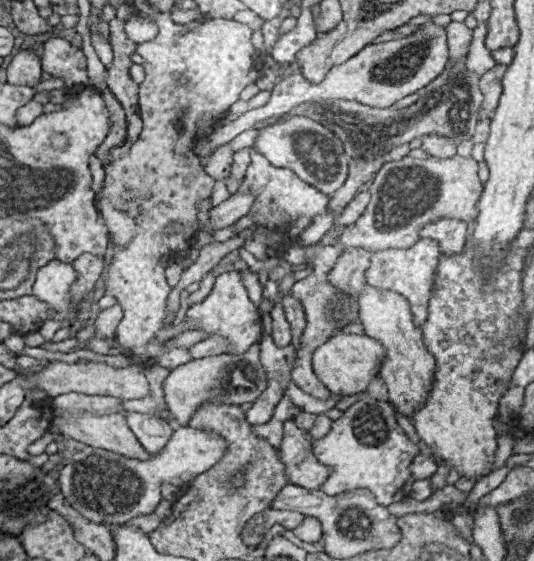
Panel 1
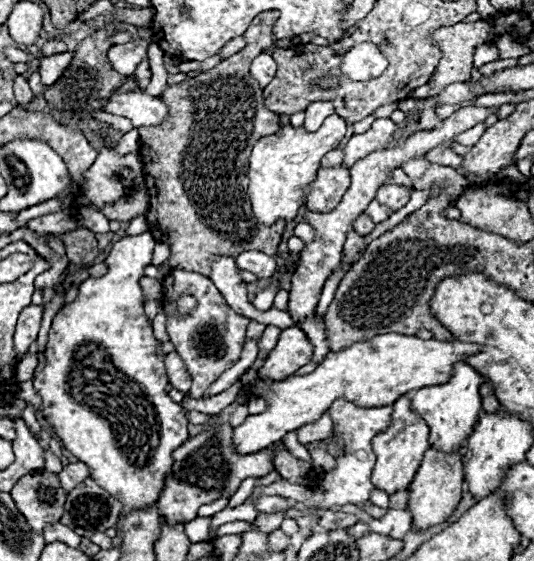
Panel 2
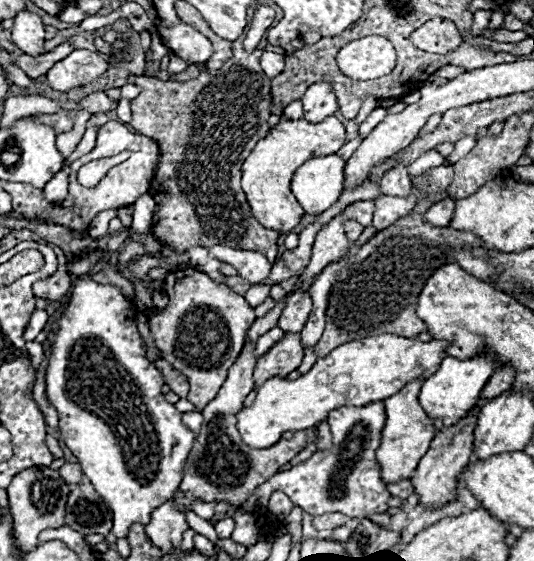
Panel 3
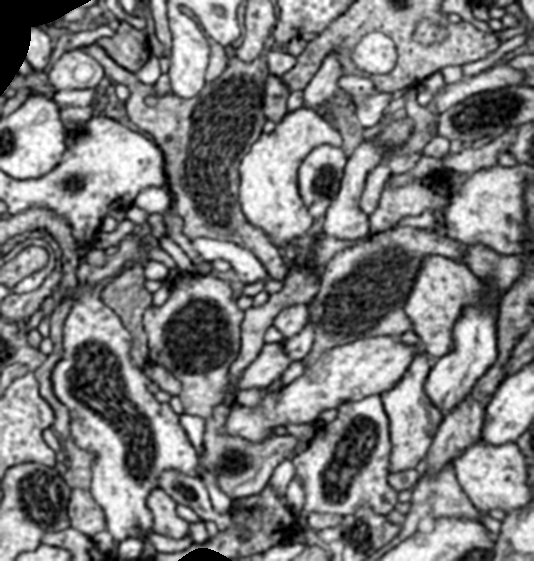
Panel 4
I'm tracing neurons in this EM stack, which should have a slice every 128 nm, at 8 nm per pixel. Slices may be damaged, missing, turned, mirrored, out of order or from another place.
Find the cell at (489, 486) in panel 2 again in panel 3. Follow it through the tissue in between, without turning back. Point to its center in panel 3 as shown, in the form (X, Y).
(506, 424)

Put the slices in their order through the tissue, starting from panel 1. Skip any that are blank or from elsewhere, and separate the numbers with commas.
1, 4, 3, 2

